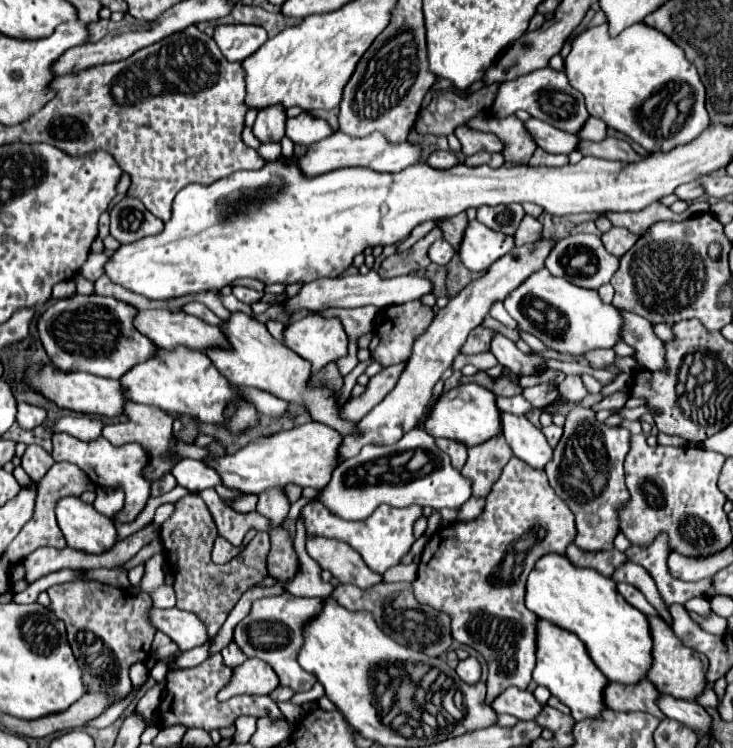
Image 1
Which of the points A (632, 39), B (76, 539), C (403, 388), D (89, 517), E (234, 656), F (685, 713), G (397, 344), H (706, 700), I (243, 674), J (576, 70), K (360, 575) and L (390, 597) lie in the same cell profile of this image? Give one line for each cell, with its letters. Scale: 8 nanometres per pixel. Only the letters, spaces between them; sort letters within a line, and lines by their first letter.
A J
B D
C
E
F
G
H
I
K
L

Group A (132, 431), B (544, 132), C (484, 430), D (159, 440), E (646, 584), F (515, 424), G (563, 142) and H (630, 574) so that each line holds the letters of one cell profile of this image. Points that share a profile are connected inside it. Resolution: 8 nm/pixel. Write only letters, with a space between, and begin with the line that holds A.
A D
B G
C
E H
F

